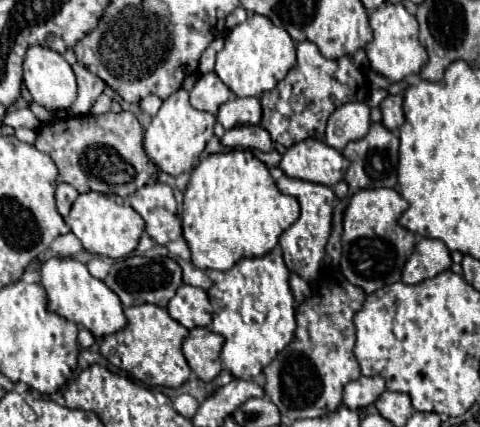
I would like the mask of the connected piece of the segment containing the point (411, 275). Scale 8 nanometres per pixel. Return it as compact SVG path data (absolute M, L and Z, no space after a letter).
M422 238L412 256L408 258L404 272L402 272L402 282L406 284L418 284L422 280L434 278L436 274L448 270L452 264L450 260L450 252L446 248L446 244L442 244L442 240L430 240L430 238Z

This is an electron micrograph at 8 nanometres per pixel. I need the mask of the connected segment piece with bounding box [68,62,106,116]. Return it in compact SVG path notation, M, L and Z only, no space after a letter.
M76 62L72 66L72 70L74 70L76 82L78 82L78 96L76 96L74 104L68 108L68 112L74 116L84 116L90 112L90 106L102 94L106 84L96 74L92 74L86 66L82 66L80 62Z

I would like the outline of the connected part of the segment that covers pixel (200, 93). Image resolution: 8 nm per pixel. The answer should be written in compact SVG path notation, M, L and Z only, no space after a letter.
M214 72L202 74L190 92L192 106L210 114L216 114L220 104L224 104L230 98L232 98L230 88Z

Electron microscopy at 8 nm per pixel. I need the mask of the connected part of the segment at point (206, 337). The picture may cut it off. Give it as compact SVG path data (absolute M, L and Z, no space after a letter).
M210 328L190 330L190 336L184 340L182 350L184 350L184 356L190 364L190 368L198 374L200 380L210 382L220 374L222 344L224 344L222 336L218 336Z

